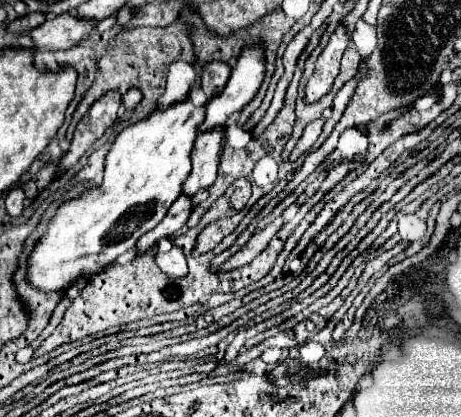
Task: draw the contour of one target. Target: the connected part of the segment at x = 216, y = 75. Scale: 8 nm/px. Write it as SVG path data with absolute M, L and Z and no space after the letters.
M224 61L206 63L204 69L202 69L202 77L200 77L204 95L210 99L210 97L216 97L218 93L222 93L222 89L226 87L228 77L230 77L228 63L224 63Z

